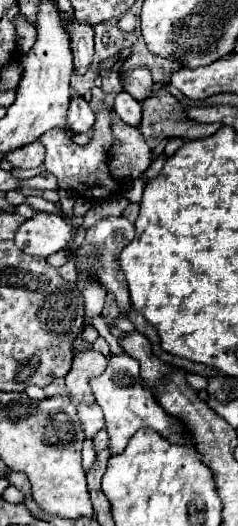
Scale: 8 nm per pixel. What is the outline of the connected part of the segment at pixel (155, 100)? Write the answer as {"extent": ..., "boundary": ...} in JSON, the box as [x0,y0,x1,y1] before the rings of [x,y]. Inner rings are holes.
{"extent":[140,89,220,149],"boundary":[[[156,89],[150,99],[144,101],[144,125],[140,133],[144,141],[154,149],[164,137],[200,139],[216,133],[220,123],[196,123],[186,117],[186,109],[170,95],[170,91]]]}

